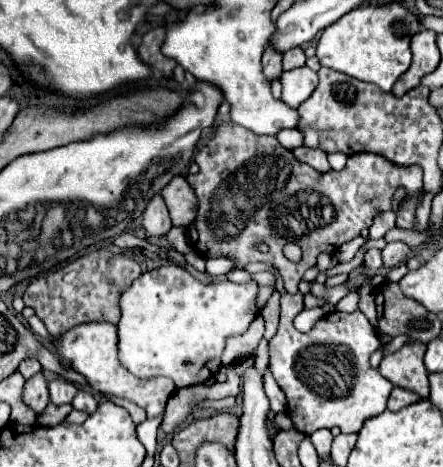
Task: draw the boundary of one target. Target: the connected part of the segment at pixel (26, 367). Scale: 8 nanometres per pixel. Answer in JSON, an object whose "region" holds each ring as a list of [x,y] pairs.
{"region":[[[23,360],[23,362],[19,364],[19,372],[21,372],[21,376],[23,376],[25,380],[29,380],[31,376],[35,376],[39,370],[41,370],[41,364],[39,364],[37,360]]]}

